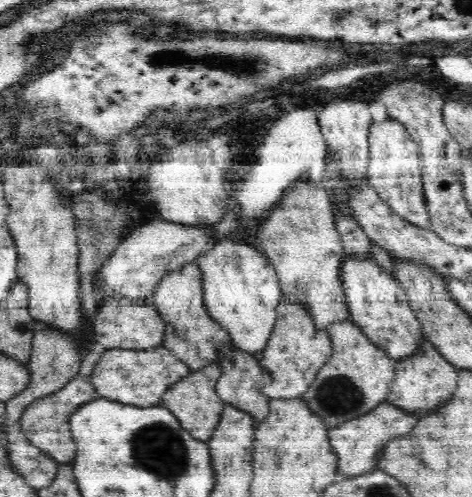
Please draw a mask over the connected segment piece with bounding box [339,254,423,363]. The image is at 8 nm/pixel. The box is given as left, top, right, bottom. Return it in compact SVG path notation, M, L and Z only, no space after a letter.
M344 254L339 280L343 284L350 320L365 332L372 343L385 350L395 363L420 346L422 326L416 320L401 282L396 282L388 272L382 272L382 268L372 258L364 260Z

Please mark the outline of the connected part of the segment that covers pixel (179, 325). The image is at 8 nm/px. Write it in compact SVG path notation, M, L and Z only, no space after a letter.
M186 263L171 270L155 286L149 301L166 325L163 346L168 347L189 370L198 371L220 362L223 351L231 343L229 332L205 310L204 274L197 263Z

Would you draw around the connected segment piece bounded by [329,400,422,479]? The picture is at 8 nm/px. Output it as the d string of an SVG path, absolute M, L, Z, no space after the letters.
M387 400L378 403L366 414L329 429L329 442L338 457L338 472L342 478L354 478L375 469L376 455L392 438L410 434L421 418L421 411L405 411Z

